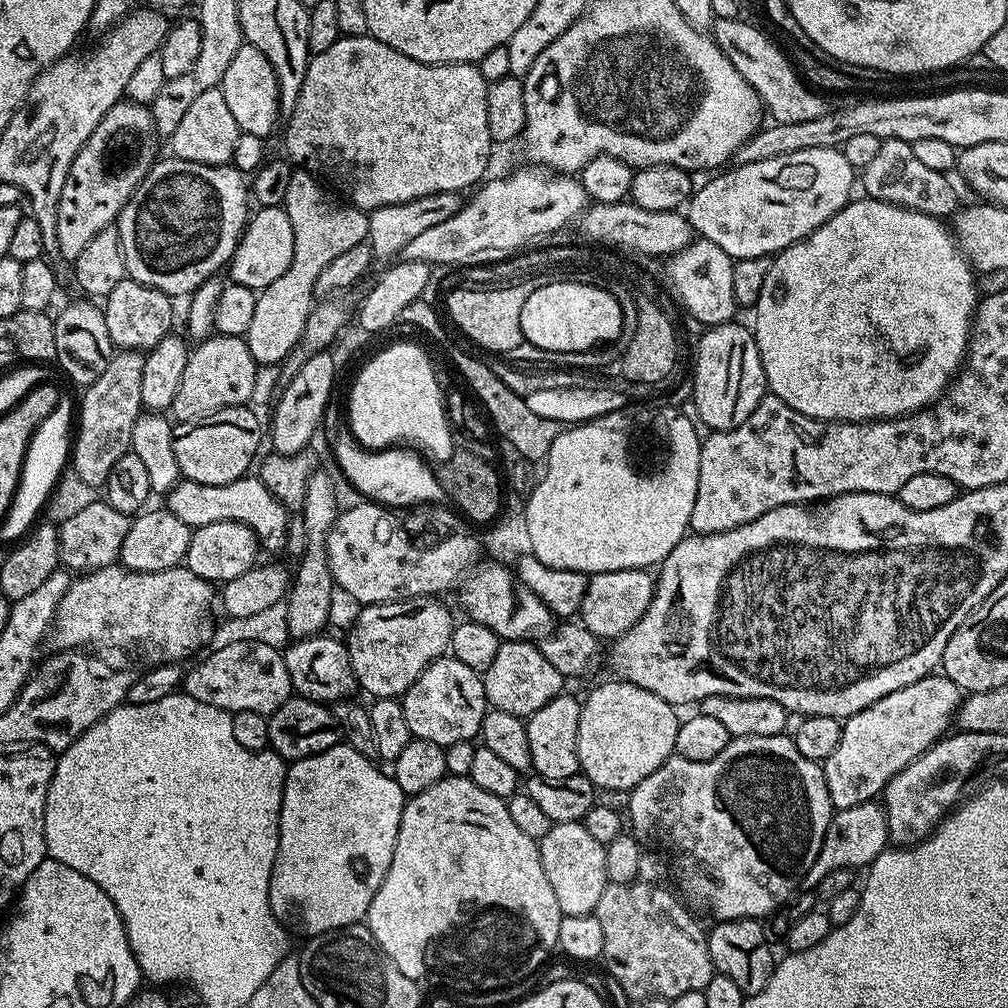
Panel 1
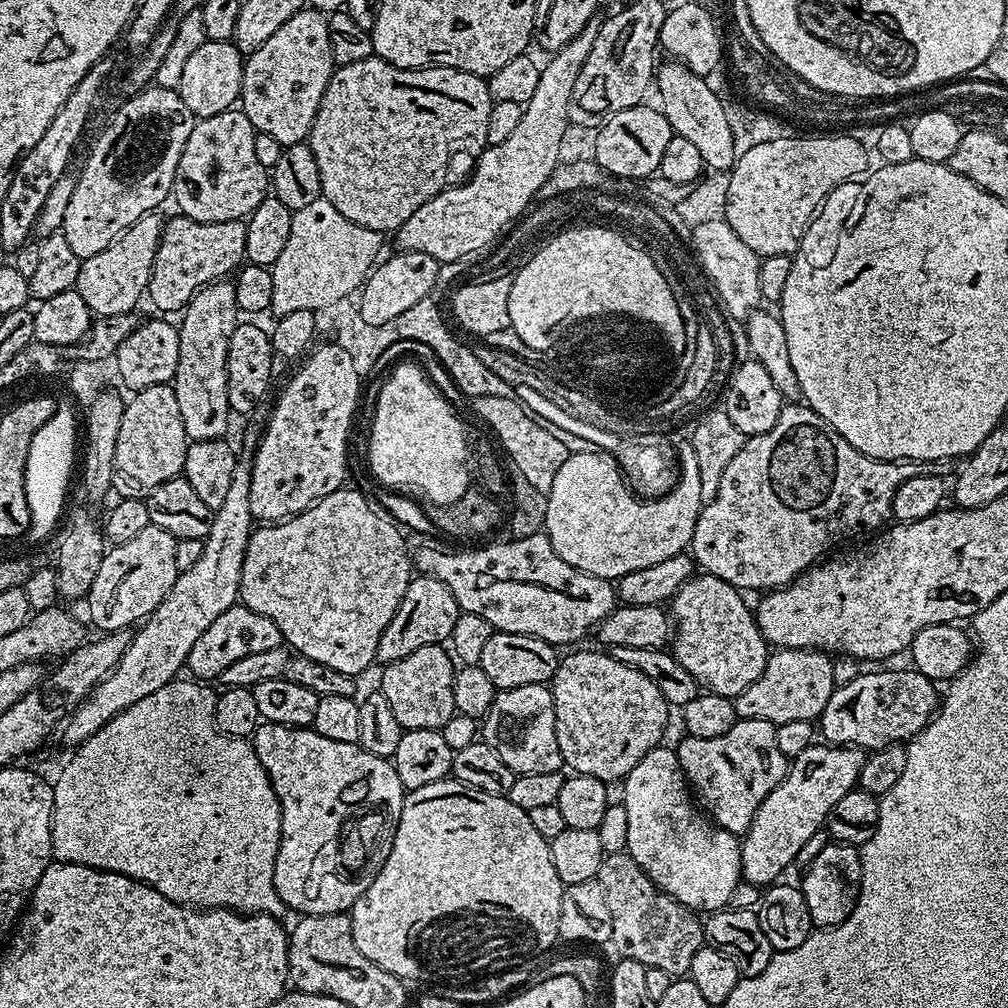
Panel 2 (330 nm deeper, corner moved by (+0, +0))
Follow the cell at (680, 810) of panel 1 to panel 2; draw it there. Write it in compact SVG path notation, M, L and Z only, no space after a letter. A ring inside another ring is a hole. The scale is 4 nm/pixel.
M737 719L736 725L726 730L724 736L694 738L685 735L683 739L680 745L675 745L674 751L684 771L684 779L688 781L691 791L698 797L703 811L728 832L737 834L747 832L766 794L770 794L770 790L774 790L774 786L778 786L778 782L782 782L782 778L788 772L790 760L782 754L782 750L778 750L776 725L765 720Z

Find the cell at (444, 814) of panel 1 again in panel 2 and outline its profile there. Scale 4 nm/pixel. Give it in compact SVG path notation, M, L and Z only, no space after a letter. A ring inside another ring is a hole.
M445 778L438 782L430 782L430 786L413 788L405 795L402 814L394 834L394 846L390 850L390 858L386 858L374 882L370 882L367 890L351 906L354 946L358 946L358 950L362 950L366 958L370 958L370 962L382 966L382 970L400 977L405 982L412 982L412 972L416 972L416 968L412 968L412 960L408 960L408 952L404 952L404 944L408 944L408 928L412 928L416 920L428 920L428 916L440 916L440 912L452 912L452 908L476 908L476 904L504 904L504 908L512 908L516 916L524 916L524 920L532 920L532 924L536 924L540 932L548 932L549 942L555 945L560 935L558 918L562 914L563 893L564 884L558 878L558 870L554 870L552 845L549 840L542 838L542 834L538 834L538 830L534 830L528 812L522 810L522 806L514 806L514 802L510 802L507 796L486 794L474 786L466 786L461 780Z

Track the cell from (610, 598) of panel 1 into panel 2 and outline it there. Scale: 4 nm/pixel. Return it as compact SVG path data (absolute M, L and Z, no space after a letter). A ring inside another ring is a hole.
M693 574L670 601L674 625L670 651L690 670L697 685L715 696L734 698L742 694L750 682L758 682L770 655L770 645L756 625L753 609L740 596L741 589L722 578Z

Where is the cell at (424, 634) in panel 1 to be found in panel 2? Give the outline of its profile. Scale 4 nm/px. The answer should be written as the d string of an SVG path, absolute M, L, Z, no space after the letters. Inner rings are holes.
M413 575L398 610L394 610L394 618L390 618L390 626L386 626L382 638L378 638L376 660L387 666L406 658L406 654L414 654L414 650L422 650L422 646L444 644L451 637L460 613L458 602L446 582L433 576Z

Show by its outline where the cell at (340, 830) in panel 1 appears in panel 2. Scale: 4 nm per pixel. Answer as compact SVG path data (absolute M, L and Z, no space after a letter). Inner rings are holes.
M261 723L251 737L250 743L258 754L258 762L266 770L270 782L274 786L274 794L280 803L280 845L278 846L278 858L274 862L274 890L278 890L278 898L282 898L285 908L293 908L306 916L314 914L334 914L335 912L348 912L352 904L374 882L378 870L390 858L390 850L394 846L394 834L402 814L402 806L406 789L396 773L395 763L391 759L375 756L361 748L359 744L350 742L334 742L334 738L322 738L316 729L309 726L306 728L287 728L285 724Z

